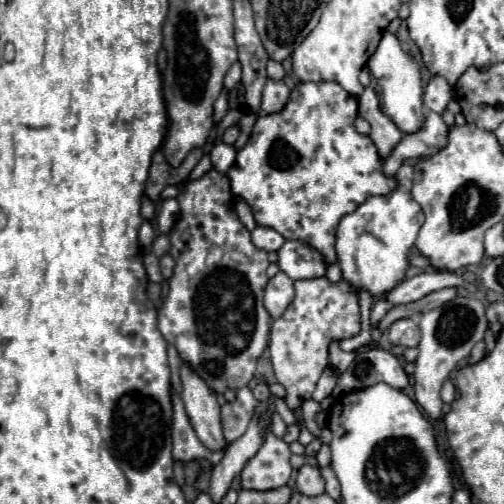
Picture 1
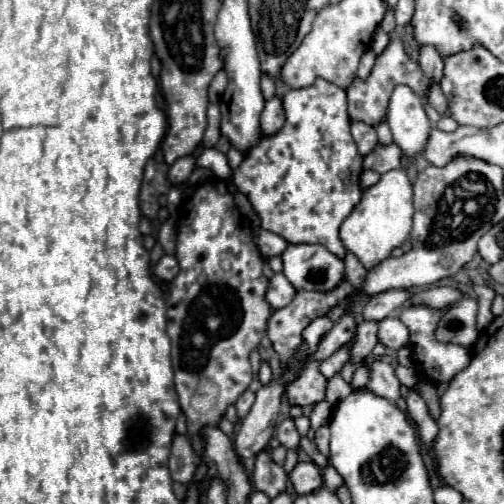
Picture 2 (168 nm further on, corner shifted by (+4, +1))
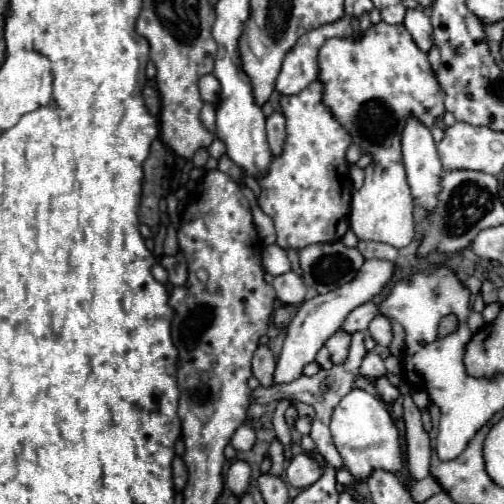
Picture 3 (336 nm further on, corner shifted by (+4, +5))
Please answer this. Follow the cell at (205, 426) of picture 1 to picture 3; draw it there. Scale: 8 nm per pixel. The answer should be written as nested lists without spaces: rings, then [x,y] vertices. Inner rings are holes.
[[[235,460],[231,462],[229,470],[227,470],[227,488],[235,494],[235,496],[241,496],[247,492],[247,486],[249,486],[249,478],[251,478],[251,468],[247,462],[241,462],[241,460]]]

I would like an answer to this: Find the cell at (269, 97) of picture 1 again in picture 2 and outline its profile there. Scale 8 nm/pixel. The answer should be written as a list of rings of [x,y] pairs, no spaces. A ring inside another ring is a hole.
[[[273,96],[271,100],[265,102],[265,108],[261,112],[261,130],[263,134],[275,134],[285,122],[285,112],[283,112],[283,104],[281,98]]]

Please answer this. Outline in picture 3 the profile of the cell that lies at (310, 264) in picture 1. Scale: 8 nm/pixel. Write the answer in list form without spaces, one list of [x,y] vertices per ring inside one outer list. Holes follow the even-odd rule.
[[[341,240],[307,246],[307,248],[299,250],[299,260],[301,260],[301,268],[305,272],[305,284],[309,288],[313,288],[317,294],[327,294],[327,292],[339,288],[341,284],[349,282],[365,262],[365,258],[361,256],[361,252],[357,248],[347,248]]]

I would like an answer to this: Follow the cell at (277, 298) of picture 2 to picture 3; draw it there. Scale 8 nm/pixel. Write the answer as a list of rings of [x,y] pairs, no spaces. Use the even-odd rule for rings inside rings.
[[[292,270],[283,276],[277,276],[272,285],[277,292],[277,298],[289,306],[299,306],[307,296],[307,286]]]

